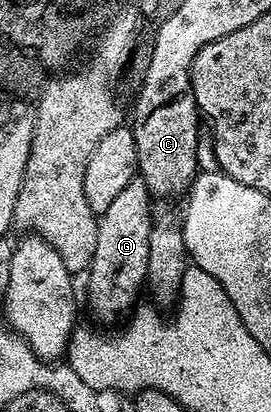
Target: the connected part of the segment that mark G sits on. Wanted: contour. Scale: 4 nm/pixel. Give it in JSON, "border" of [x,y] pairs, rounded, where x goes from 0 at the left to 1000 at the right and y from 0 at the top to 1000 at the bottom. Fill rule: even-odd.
{"border":[[[502,432],[432,468],[428,485],[387,512],[362,517],[358,609],[314,677],[321,738],[380,786],[465,779],[517,735],[513,706],[531,704],[542,687],[561,502],[550,451],[535,451],[524,432]]]}

